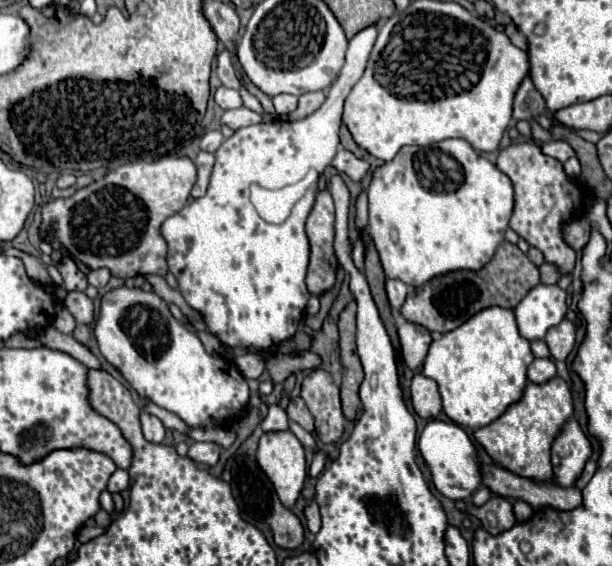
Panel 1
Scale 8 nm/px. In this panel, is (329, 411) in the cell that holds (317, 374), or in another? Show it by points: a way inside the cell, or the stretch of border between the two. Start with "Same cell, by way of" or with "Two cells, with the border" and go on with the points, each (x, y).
Same cell, by way of (327, 393)

